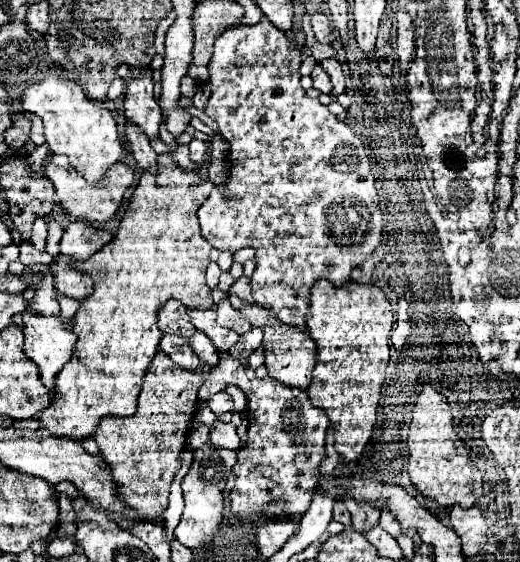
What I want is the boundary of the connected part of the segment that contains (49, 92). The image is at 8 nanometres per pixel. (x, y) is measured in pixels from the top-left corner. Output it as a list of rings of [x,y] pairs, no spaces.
[[[50,75],[26,87],[20,103],[24,111],[30,111],[42,119],[50,151],[56,155],[66,155],[70,165],[78,169],[78,173],[86,181],[100,181],[106,169],[110,169],[110,165],[118,161],[122,143],[114,117],[108,109],[102,109],[94,101],[90,101],[76,81]]]

